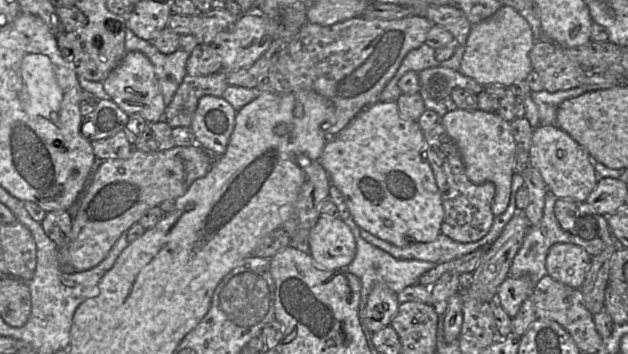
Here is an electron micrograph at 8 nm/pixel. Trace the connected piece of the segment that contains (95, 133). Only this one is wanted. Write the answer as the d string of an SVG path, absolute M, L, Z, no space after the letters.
M100 100L95 110L83 117L81 133L90 142L105 140L122 131L128 120L129 115L113 100Z

